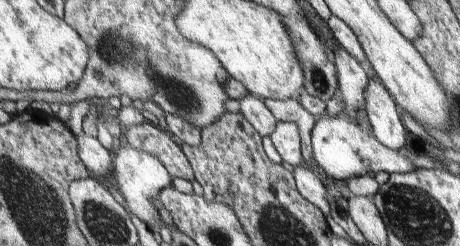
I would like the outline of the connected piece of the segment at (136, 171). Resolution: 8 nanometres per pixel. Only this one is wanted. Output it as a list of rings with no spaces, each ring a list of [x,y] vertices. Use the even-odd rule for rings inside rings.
[[[119,141],[113,147],[115,156],[113,156],[113,178],[117,182],[116,186],[124,197],[124,206],[139,218],[148,228],[153,226],[161,226],[161,214],[159,209],[153,204],[155,200],[160,198],[160,193],[165,187],[172,184],[173,176],[165,165],[152,154],[141,152],[137,148],[133,148],[131,144]]]

